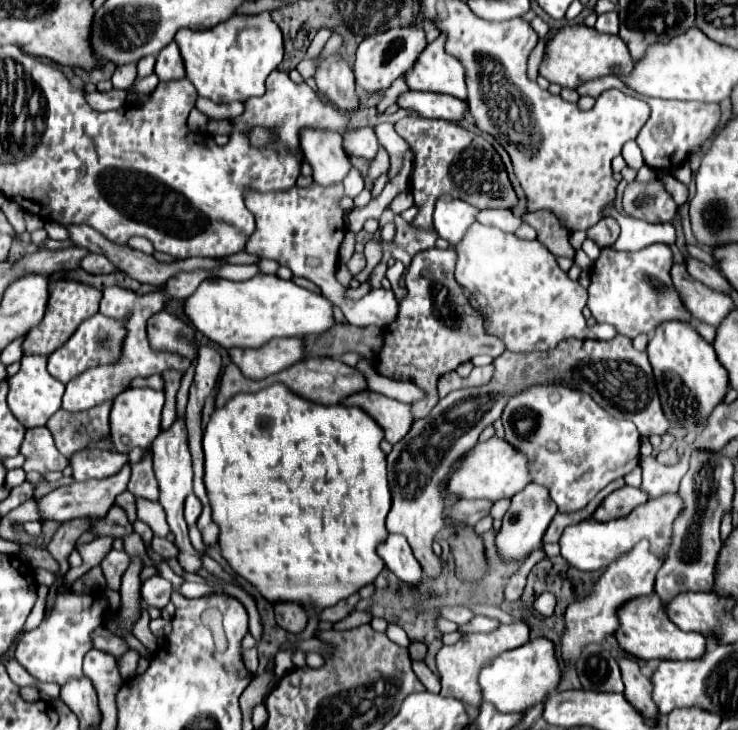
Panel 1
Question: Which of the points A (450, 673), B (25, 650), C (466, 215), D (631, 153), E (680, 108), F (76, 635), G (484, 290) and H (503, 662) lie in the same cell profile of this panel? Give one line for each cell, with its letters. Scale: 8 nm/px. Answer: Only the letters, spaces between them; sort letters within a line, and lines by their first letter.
A
B F
C
D
E
G
H

